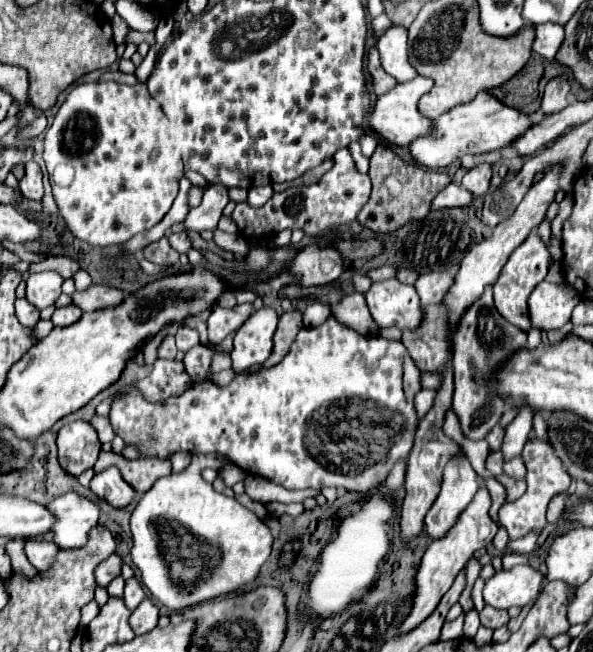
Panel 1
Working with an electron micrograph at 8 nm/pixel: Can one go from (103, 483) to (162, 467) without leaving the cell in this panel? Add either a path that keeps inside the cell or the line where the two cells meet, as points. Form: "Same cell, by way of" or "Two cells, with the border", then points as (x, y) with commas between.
Two cells, with the border (96, 475), (101, 471), (107, 470), (109, 467), (116, 467), (138, 496)

